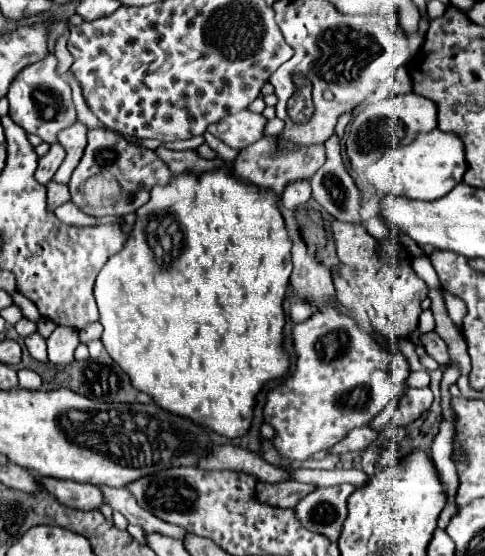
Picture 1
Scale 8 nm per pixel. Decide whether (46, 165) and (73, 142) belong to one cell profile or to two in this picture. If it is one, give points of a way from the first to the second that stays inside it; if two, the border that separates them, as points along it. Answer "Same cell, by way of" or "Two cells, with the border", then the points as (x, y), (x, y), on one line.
Two cells, with the border (53, 181), (53, 175), (56, 174), (58, 168), (62, 165), (62, 162), (66, 157), (66, 150), (64, 150), (64, 147), (60, 143), (58, 143)

